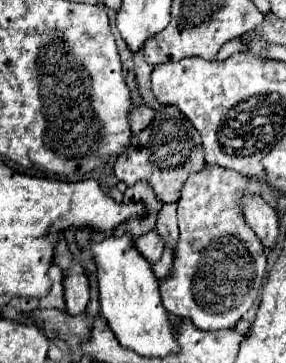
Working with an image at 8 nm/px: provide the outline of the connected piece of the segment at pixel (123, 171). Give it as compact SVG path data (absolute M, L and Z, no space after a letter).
M164 105L156 111L154 121L144 131L132 135L126 153L122 153L114 163L114 175L128 187L144 179L154 187L154 193L160 201L176 201L180 197L180 189L186 177L192 171L200 171L202 167L204 151L200 133L190 125L180 109L176 109L174 105Z

